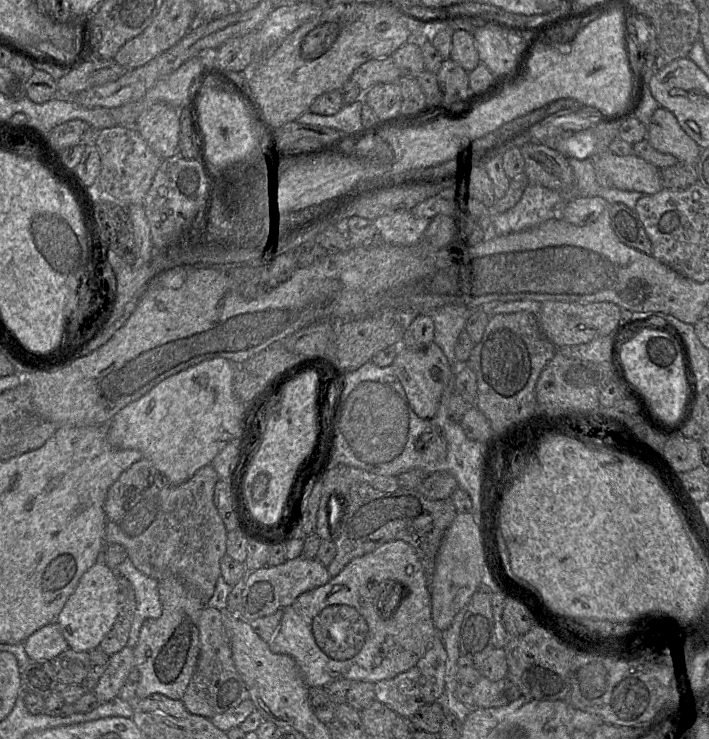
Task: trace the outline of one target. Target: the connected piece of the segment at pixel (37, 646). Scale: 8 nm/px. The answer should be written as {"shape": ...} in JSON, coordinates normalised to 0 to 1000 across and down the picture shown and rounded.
{"shape":[[[78,840],[58,848],[34,867],[34,877],[45,893],[72,893],[97,874],[83,844]]]}

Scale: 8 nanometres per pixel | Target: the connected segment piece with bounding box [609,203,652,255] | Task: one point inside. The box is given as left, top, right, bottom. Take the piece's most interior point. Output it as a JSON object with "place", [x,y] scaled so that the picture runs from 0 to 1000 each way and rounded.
{"place":[884,306]}

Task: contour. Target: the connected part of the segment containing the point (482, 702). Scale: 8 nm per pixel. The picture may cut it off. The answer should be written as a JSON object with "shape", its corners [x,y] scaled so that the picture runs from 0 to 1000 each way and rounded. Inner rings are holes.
{"shape":[[[678,915],[666,932],[671,955],[680,958],[715,955],[736,943],[733,932],[717,915],[702,922]]]}

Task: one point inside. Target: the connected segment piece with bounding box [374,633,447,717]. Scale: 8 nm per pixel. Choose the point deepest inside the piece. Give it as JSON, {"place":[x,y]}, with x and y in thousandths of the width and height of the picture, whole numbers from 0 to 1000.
{"place":[573,938]}

